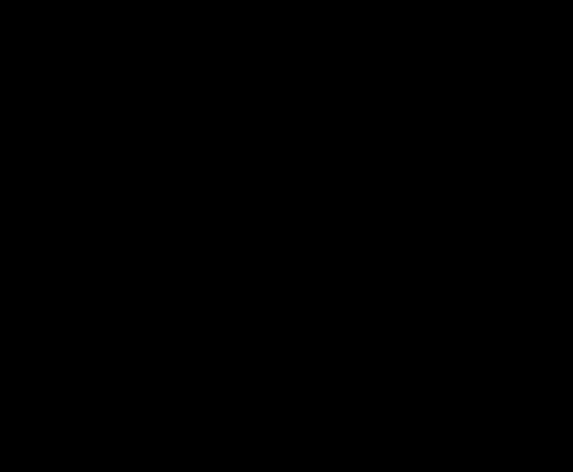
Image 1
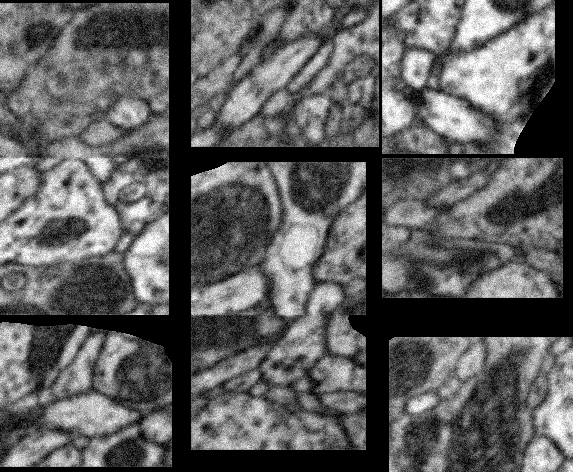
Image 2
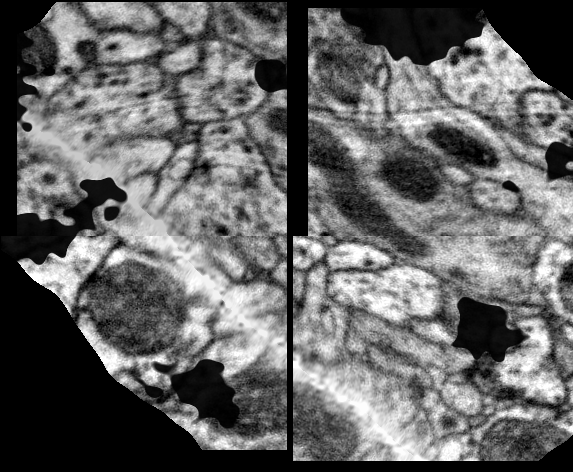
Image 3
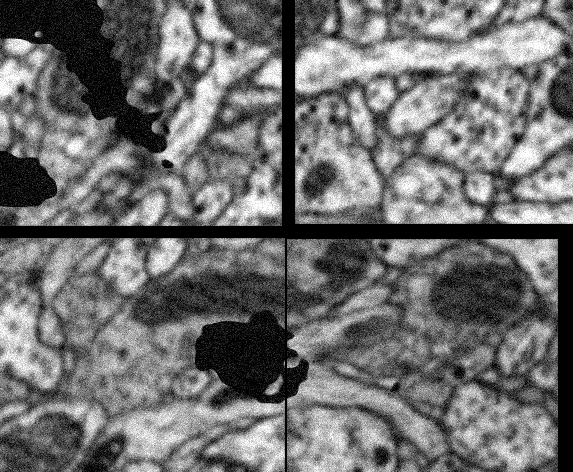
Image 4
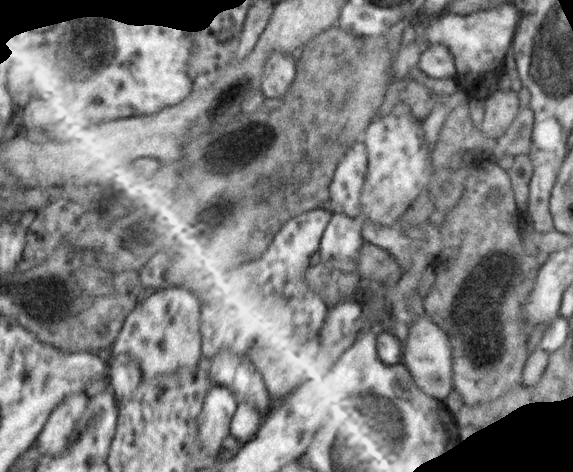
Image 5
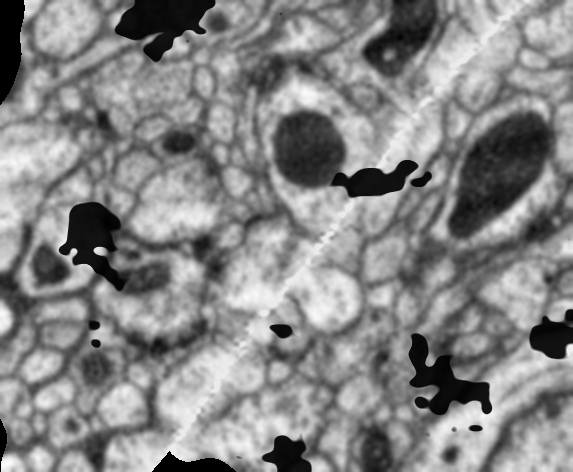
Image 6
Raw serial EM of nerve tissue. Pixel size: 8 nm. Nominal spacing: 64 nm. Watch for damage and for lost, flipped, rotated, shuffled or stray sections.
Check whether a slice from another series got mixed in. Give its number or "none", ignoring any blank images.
6

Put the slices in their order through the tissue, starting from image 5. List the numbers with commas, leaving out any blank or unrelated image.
5, 3, 4, 2

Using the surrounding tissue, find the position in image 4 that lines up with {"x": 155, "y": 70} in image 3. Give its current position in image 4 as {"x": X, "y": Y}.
{"x": 482, "y": 172}

